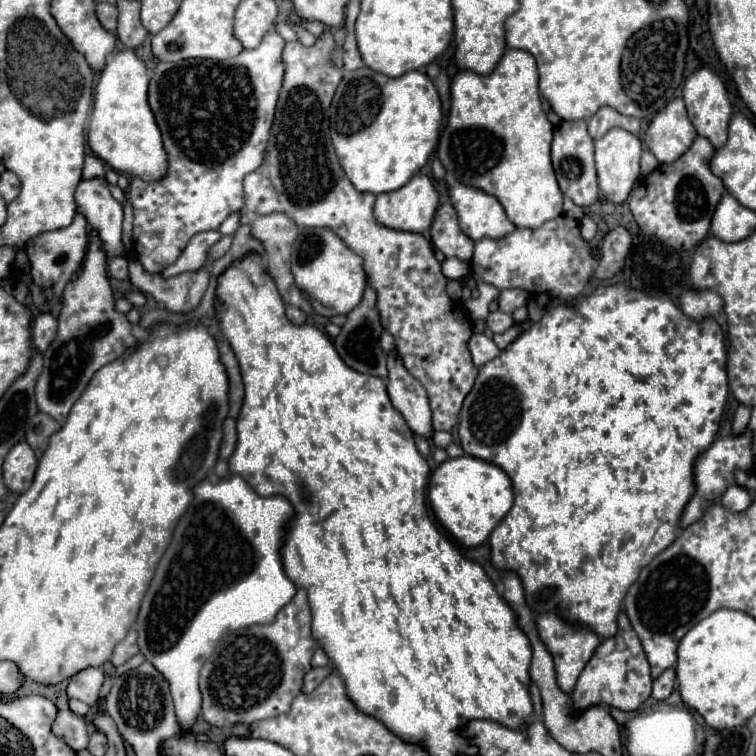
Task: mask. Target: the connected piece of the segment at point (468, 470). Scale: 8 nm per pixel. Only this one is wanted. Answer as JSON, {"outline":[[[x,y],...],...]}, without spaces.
{"outline":[[[461,455],[443,461],[431,475],[429,501],[441,525],[465,547],[481,545],[513,505],[513,487],[503,469],[477,457]]]}

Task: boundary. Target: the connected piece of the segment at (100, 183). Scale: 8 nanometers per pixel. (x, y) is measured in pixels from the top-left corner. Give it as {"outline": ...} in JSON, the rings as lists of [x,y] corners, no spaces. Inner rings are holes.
{"outline":[[[93,177],[81,181],[75,191],[75,201],[79,211],[87,217],[89,227],[99,233],[107,257],[111,259],[115,255],[123,255],[123,205],[111,195],[107,179]]]}

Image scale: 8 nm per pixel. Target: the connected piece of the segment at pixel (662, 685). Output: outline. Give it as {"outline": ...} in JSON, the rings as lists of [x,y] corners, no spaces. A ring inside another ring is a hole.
{"outline":[[[667,669],[659,679],[653,681],[651,697],[657,701],[665,701],[671,695],[673,685],[675,685],[675,669]]]}

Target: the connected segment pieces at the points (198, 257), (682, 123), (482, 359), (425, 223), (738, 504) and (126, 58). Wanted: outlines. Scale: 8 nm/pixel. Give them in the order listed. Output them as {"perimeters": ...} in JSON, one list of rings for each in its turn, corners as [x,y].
{"perimeters":[[[[219,231],[197,233],[189,241],[189,245],[185,247],[185,251],[179,255],[179,259],[163,271],[163,277],[173,277],[173,275],[179,275],[179,273],[185,273],[185,271],[199,271],[207,263],[207,251],[219,239],[221,239]]],[[[673,99],[661,109],[649,123],[645,135],[645,147],[653,151],[659,163],[673,163],[689,145],[695,141],[697,133],[691,125],[683,99]]],[[[475,333],[469,341],[469,349],[471,349],[471,355],[473,355],[473,363],[477,367],[485,365],[487,361],[495,359],[501,353],[499,347],[495,345],[495,341],[491,337],[487,337],[485,333]]],[[[417,173],[407,185],[403,185],[401,189],[389,191],[389,193],[379,193],[377,201],[375,201],[375,219],[391,229],[399,229],[399,231],[413,231],[413,233],[423,233],[429,231],[435,209],[437,209],[437,191],[431,183],[431,179],[427,175]]],[[[729,485],[725,489],[725,493],[721,495],[721,505],[727,507],[729,511],[743,511],[743,509],[747,509],[751,505],[751,497],[743,487]]],[[[121,51],[113,55],[101,71],[95,87],[87,141],[93,153],[107,161],[115,171],[129,177],[141,177],[145,181],[161,181],[161,177],[165,177],[165,169],[169,169],[169,155],[161,141],[161,129],[157,129],[153,111],[149,109],[147,87],[147,67],[135,51]]]]}

